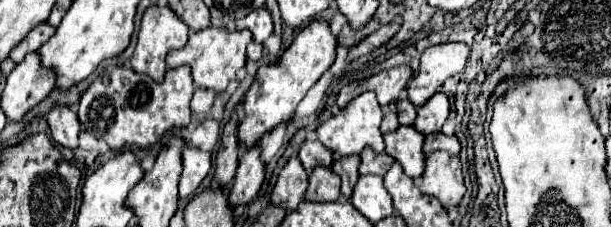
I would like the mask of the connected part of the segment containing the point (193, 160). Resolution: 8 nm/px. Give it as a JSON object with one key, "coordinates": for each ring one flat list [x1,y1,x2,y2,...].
{"coordinates":[[195,147,183,149,183,173,179,179,179,197,187,199,191,197,201,181,207,177,211,169,211,153,199,151]]}

